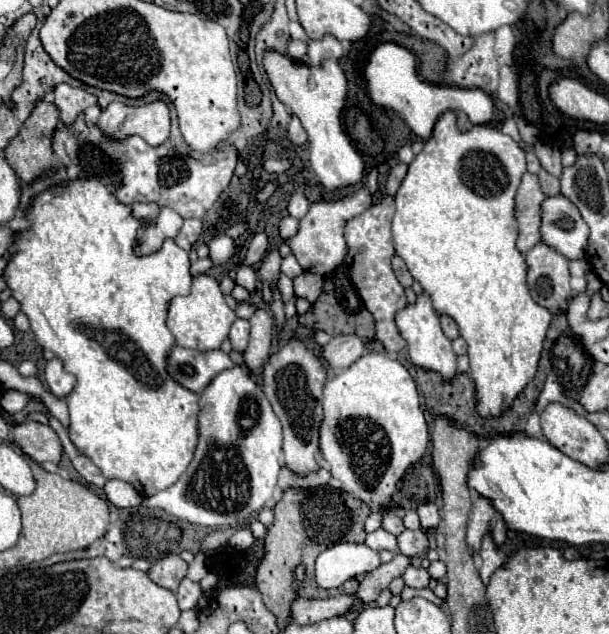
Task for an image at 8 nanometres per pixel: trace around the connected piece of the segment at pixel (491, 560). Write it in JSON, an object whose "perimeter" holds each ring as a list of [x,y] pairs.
{"perimeter":[[[490,531],[484,535],[482,539],[482,547],[480,547],[480,557],[482,557],[482,567],[480,567],[480,577],[482,577],[482,583],[488,585],[490,581],[490,575],[498,569],[498,567],[504,567],[506,565],[506,555],[502,549],[498,549],[498,545],[494,543]]]}

